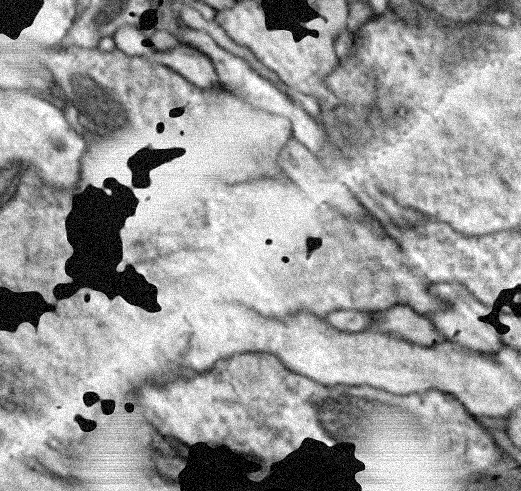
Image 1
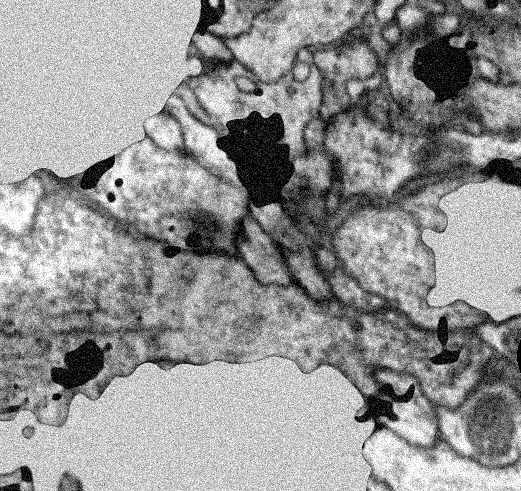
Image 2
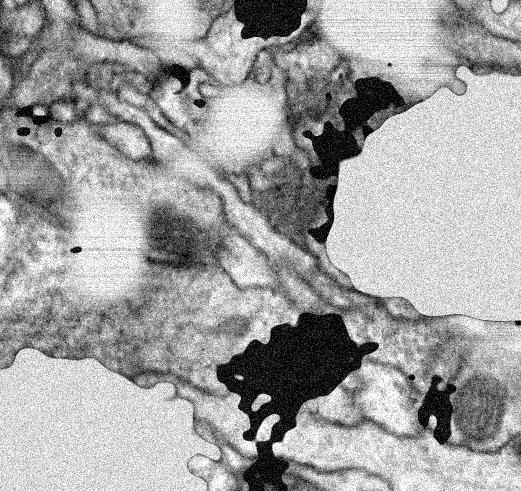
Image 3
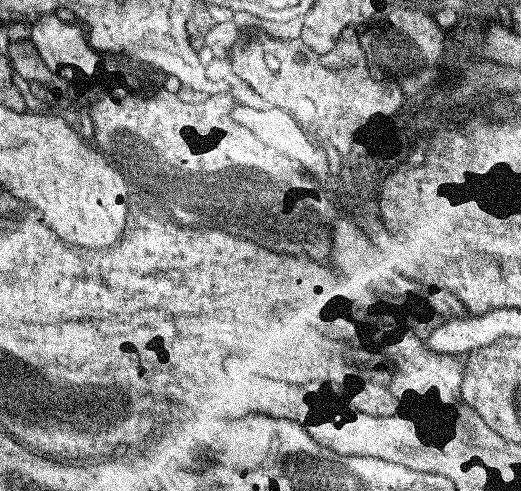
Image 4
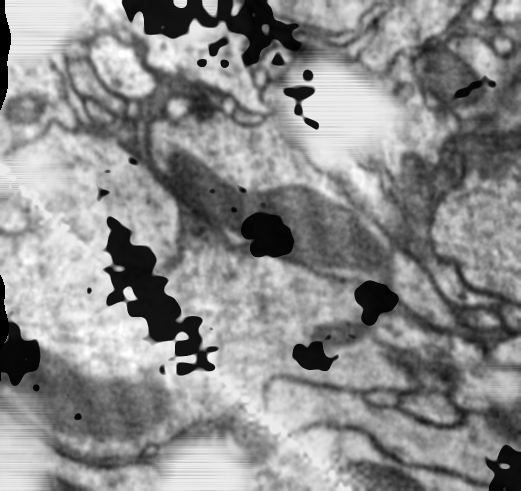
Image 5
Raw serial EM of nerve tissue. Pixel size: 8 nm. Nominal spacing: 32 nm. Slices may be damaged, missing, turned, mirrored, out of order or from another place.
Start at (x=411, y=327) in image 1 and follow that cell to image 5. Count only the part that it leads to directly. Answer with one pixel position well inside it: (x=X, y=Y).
(x=430, y=403)

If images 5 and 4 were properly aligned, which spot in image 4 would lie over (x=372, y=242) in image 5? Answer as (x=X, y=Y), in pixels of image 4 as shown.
(x=321, y=218)

